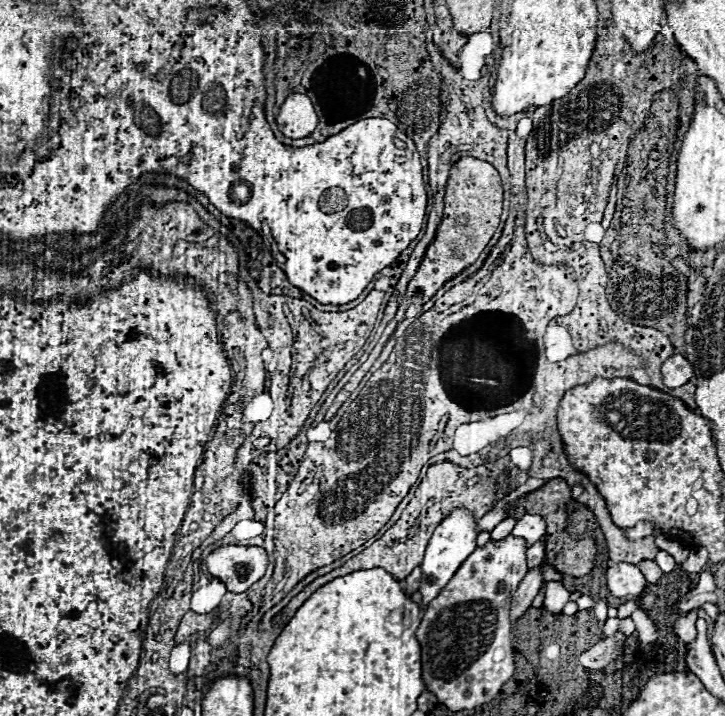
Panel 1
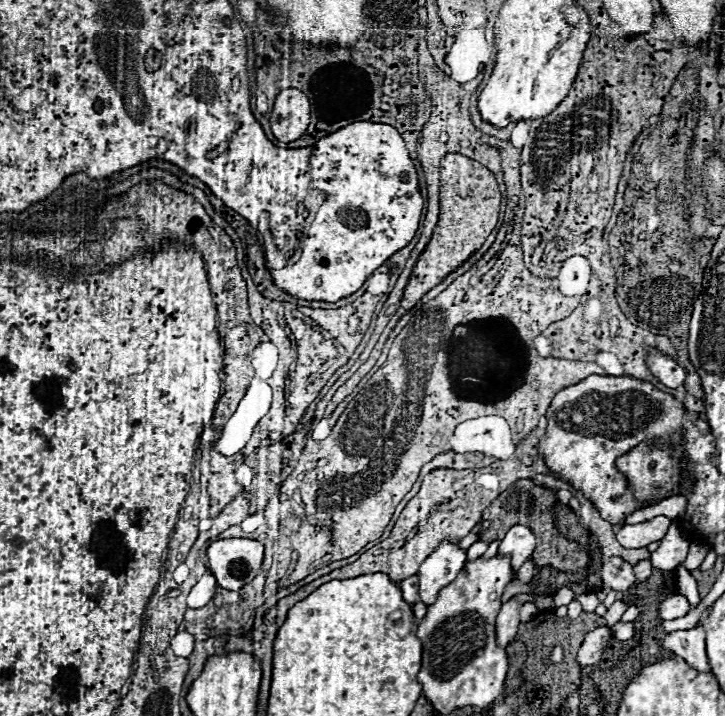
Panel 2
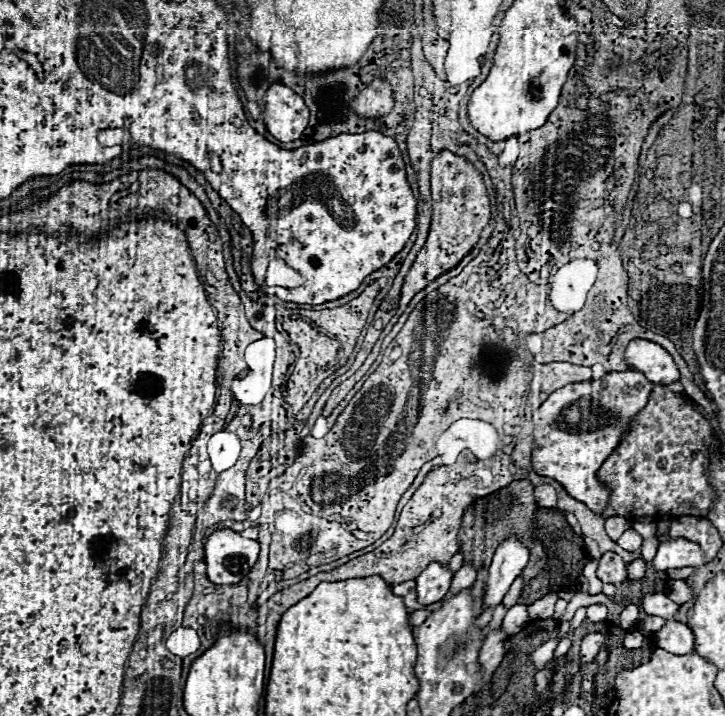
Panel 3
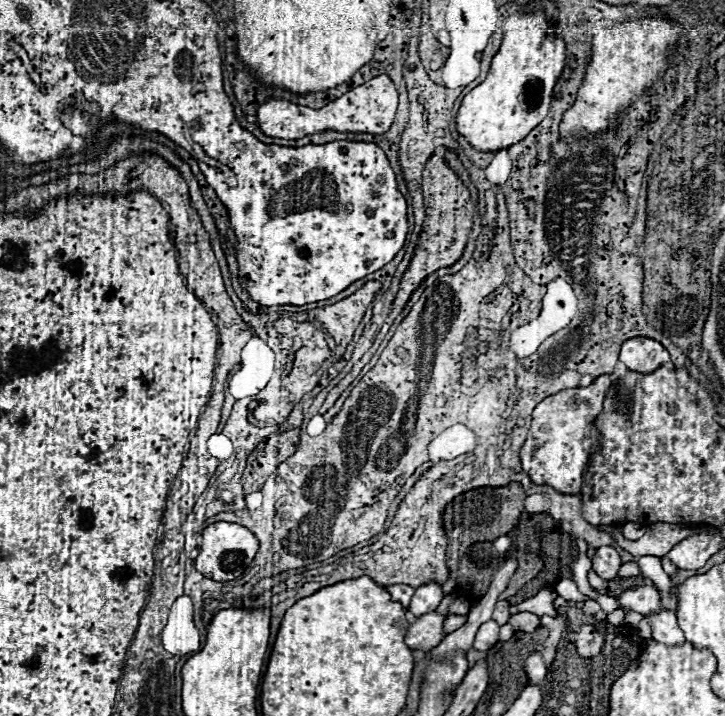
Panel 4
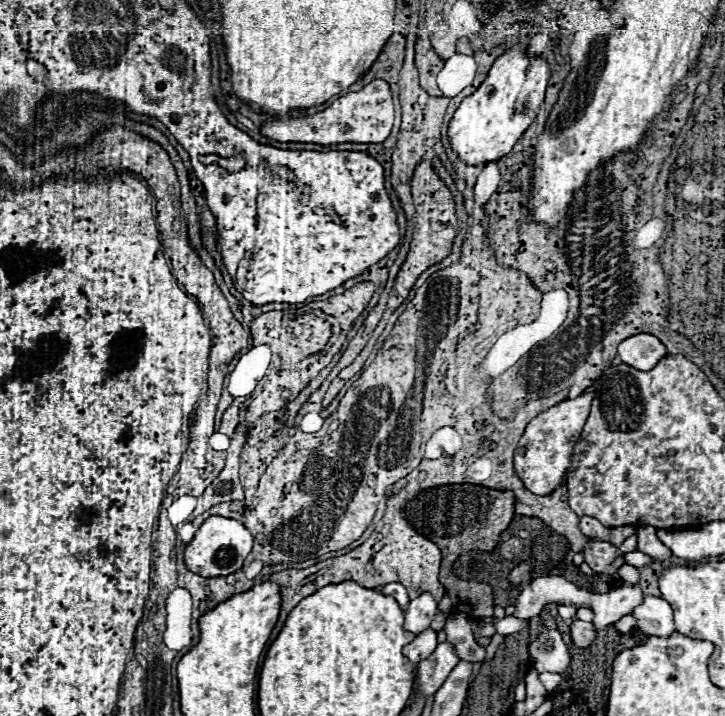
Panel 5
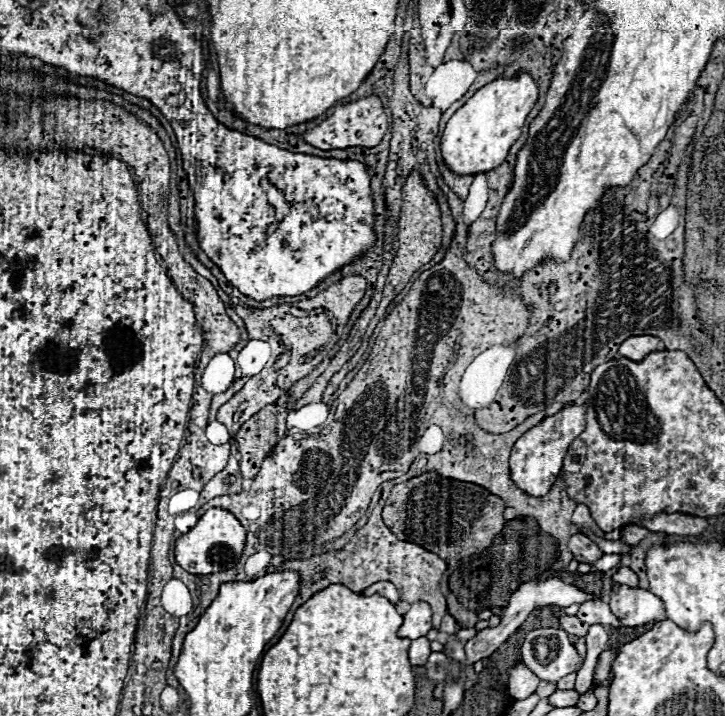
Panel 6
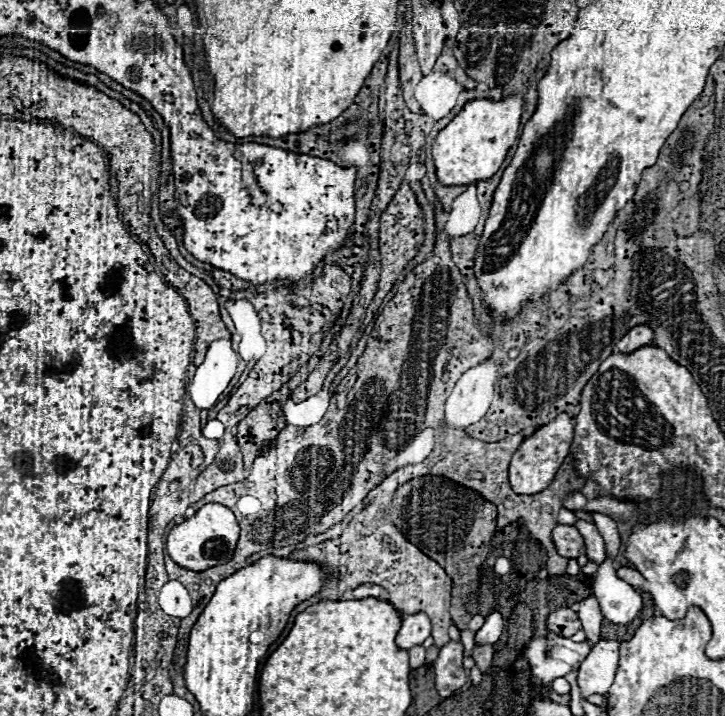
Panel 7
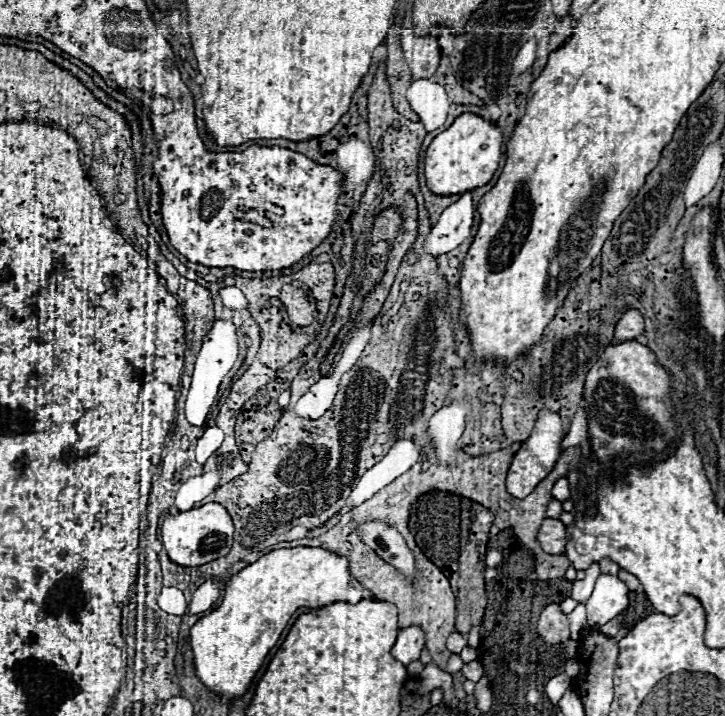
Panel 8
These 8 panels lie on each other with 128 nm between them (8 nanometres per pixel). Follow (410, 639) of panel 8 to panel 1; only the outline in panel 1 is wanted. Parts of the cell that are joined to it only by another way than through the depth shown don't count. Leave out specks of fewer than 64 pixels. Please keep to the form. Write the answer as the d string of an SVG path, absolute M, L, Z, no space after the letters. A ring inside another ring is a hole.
M456 508L436 526L436 530L426 546L424 560L420 564L422 566L422 580L420 580L422 608L426 608L426 604L440 594L440 590L448 584L452 574L456 574L460 564L464 562L464 558L468 558L468 554L472 554L476 550L476 538L478 538L478 520L472 514L472 510Z

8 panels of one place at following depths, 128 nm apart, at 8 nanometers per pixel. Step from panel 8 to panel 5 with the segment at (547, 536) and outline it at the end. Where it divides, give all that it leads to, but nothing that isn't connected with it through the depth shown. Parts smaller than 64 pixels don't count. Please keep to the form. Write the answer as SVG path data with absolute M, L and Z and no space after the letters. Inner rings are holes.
M590 540L584 548L584 560L596 574L604 574L608 570L608 566L616 560L616 552L618 552L618 548L612 546L610 542L592 542Z

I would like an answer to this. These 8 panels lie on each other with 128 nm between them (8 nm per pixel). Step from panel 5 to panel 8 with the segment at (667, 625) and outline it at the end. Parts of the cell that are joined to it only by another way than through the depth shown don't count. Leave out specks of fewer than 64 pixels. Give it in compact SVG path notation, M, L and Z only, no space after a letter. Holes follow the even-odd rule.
M600 574L596 578L594 592L592 592L590 600L586 602L588 624L594 630L598 630L606 622L610 622L610 620L618 618L620 614L624 614L628 604L630 604L628 592L630 590L624 586L624 582L620 582L618 576Z

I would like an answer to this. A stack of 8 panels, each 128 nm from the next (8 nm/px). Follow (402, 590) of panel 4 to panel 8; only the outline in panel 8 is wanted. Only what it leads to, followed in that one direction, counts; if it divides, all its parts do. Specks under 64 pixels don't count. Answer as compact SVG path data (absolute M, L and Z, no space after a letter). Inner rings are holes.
M324 548L272 550L234 574L224 586L222 602L192 626L190 642L196 676L222 700L242 698L298 608L332 602L358 604L364 596L368 596L368 590L350 576L346 558Z

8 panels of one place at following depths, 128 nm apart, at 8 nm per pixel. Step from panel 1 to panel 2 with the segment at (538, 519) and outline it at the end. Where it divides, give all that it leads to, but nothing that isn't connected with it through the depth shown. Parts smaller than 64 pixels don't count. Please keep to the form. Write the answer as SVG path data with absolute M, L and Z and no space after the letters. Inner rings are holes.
M516 524L502 538L498 552L500 554L510 554L512 568L518 570L532 556L534 546L536 546L536 534L532 532L532 528L530 526Z

